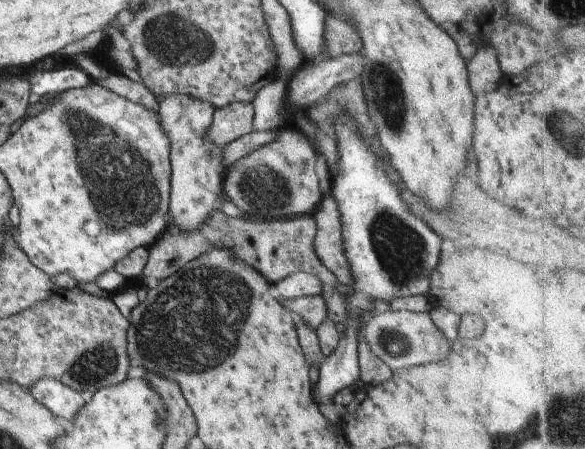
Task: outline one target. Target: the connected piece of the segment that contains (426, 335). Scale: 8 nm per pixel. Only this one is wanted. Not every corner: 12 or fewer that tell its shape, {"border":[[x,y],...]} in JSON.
{"border":[[377,312],[364,341],[392,371],[436,363],[453,342],[428,312]]}

